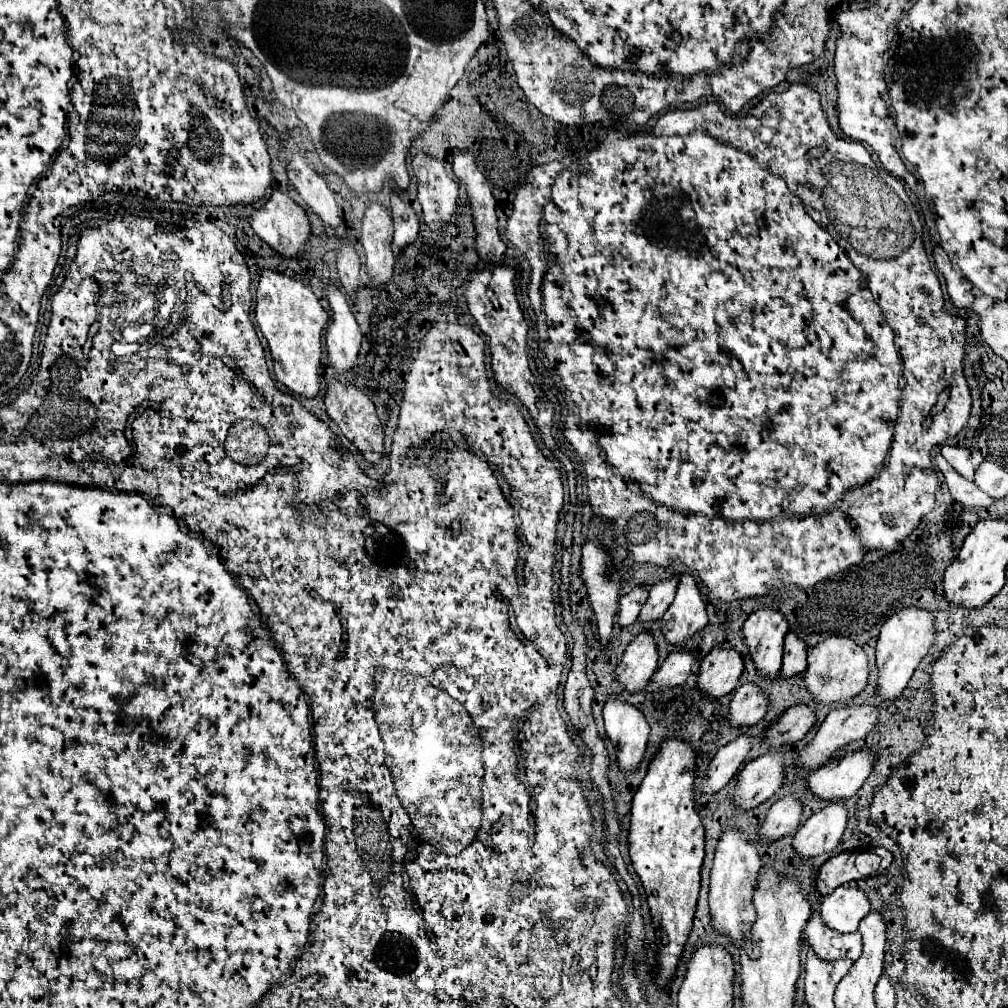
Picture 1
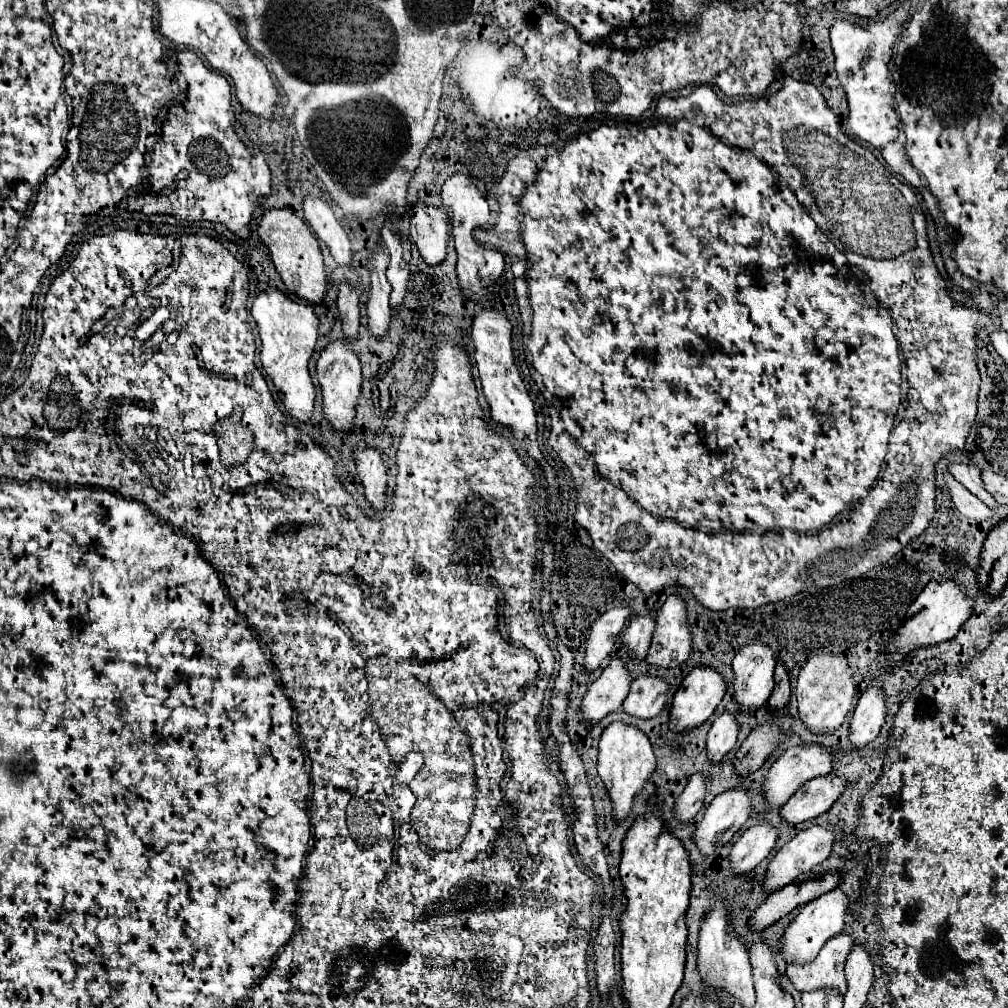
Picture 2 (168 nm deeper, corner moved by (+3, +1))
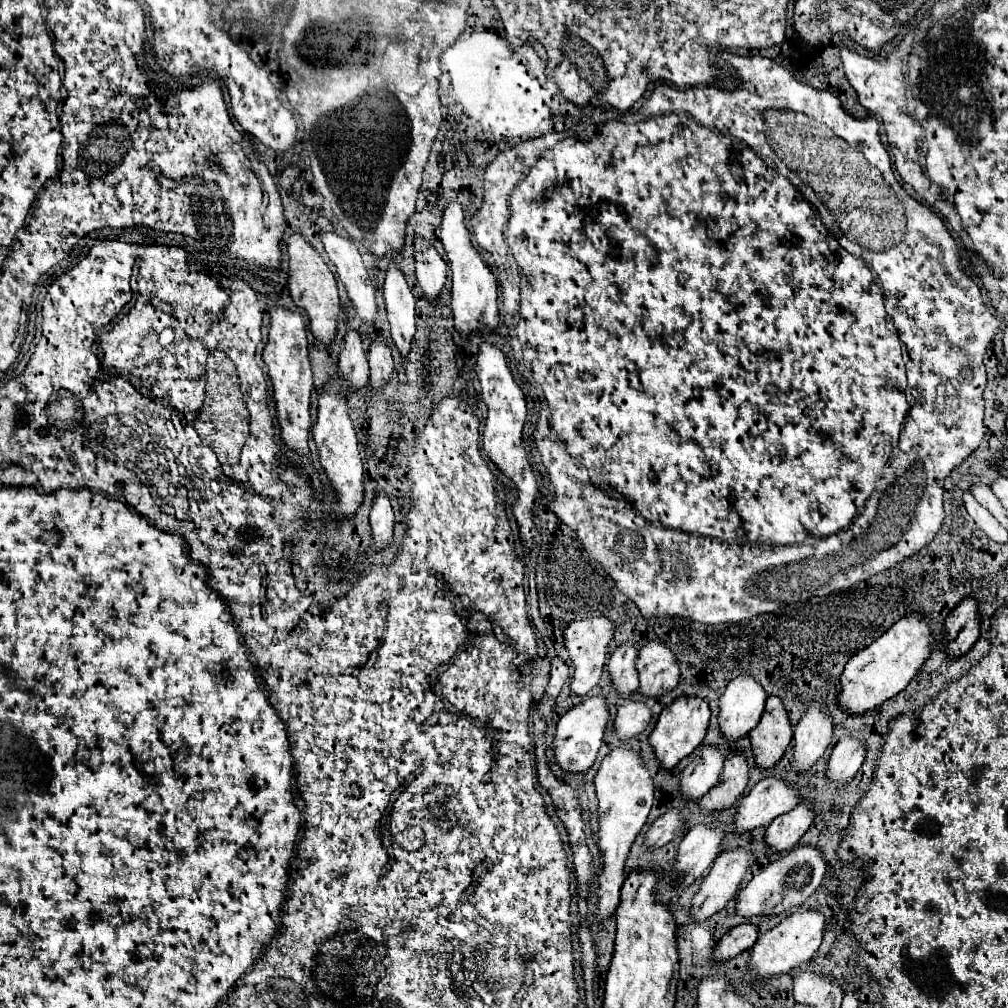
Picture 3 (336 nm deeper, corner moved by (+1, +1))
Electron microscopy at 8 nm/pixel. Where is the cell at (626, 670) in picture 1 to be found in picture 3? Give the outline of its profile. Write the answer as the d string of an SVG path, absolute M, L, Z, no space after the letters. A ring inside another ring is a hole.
M588 696L582 704L570 708L556 724L554 730L554 760L556 764L570 774L586 772L592 768L596 754L602 744L602 734L608 724L608 708L606 708L606 698L604 696Z

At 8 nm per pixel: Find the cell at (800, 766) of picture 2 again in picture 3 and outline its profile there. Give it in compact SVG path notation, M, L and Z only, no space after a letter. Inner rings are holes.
M782 778L760 780L748 796L742 796L734 816L734 832L744 834L760 826L768 826L776 816L786 814L800 802L800 796Z

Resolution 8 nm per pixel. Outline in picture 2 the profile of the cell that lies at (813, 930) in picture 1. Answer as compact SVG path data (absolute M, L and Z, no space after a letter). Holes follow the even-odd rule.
M852 936L830 938L820 954L808 964L788 964L786 974L800 992L816 988L836 988L840 994L846 992L844 962L854 946Z

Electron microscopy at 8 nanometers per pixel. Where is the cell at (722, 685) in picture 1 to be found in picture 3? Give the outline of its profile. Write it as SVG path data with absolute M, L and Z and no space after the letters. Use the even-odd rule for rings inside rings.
M678 698L674 704L666 706L648 738L660 768L672 770L682 758L686 758L704 740L708 720L710 720L710 708L700 698Z

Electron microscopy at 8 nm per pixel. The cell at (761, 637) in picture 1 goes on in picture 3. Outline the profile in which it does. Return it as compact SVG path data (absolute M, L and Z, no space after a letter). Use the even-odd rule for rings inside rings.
M752 676L734 678L720 696L718 730L730 742L746 736L764 712L766 692Z

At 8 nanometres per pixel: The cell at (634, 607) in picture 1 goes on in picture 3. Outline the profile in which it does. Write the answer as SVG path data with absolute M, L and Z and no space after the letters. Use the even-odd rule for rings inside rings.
M604 616L570 622L564 628L564 634L562 634L564 646L566 646L568 656L570 656L568 660L574 666L574 678L572 678L572 684L570 684L572 694L586 696L598 684L602 670L604 670L604 664L606 664L606 650L608 650L608 644L612 640L612 634L614 634L614 624Z

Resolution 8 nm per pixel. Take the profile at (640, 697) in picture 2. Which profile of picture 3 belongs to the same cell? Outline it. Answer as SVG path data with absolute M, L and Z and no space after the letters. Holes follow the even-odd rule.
M626 700L614 718L614 734L620 740L630 740L640 734L650 722L650 708L644 702Z

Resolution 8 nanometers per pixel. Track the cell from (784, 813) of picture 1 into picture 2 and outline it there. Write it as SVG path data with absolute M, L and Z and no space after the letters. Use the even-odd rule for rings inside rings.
M760 822L748 828L732 846L730 866L734 872L750 872L754 870L772 850L776 840L780 838L780 830L772 822Z

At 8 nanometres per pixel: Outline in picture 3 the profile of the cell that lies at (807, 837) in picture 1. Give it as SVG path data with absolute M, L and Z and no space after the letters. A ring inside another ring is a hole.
M796 846L776 862L762 868L736 896L736 914L744 918L752 916L780 916L792 906L802 906L808 896L820 886L824 878L826 862L822 852L814 846Z

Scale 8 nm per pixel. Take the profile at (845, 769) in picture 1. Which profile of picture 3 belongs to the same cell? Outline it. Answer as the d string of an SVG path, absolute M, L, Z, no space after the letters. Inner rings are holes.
M800 802L790 812L774 818L772 824L766 828L766 834L764 834L766 848L776 854L792 850L808 830L812 820L814 820L812 806L808 802Z

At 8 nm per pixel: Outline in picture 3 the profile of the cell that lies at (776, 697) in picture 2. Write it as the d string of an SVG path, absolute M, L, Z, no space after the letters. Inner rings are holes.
M770 696L766 700L766 710L758 726L750 730L748 736L756 766L762 770L776 766L776 762L782 758L792 740L792 724L780 698Z

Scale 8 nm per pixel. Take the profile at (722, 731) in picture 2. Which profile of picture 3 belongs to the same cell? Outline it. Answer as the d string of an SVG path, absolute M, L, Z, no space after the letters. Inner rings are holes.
M704 748L700 762L702 764L688 764L680 774L680 794L686 802L700 800L712 786L718 784L724 754L718 748Z

